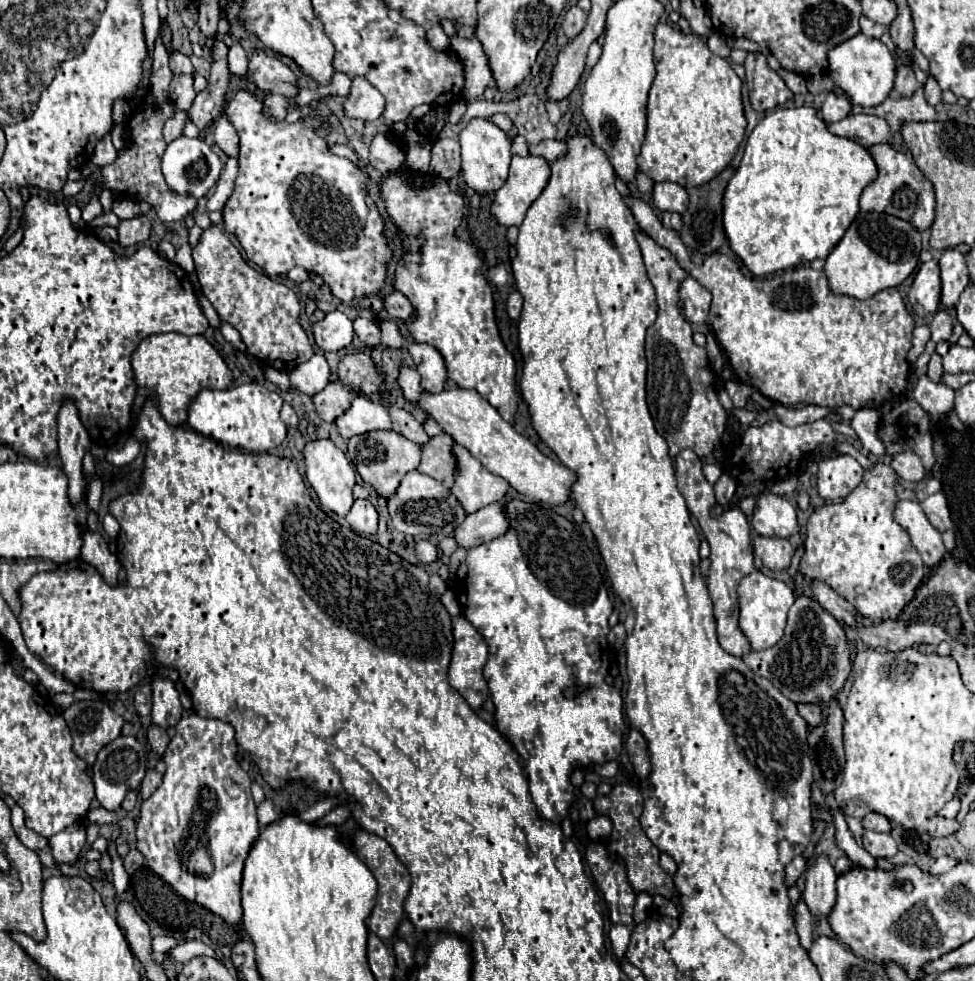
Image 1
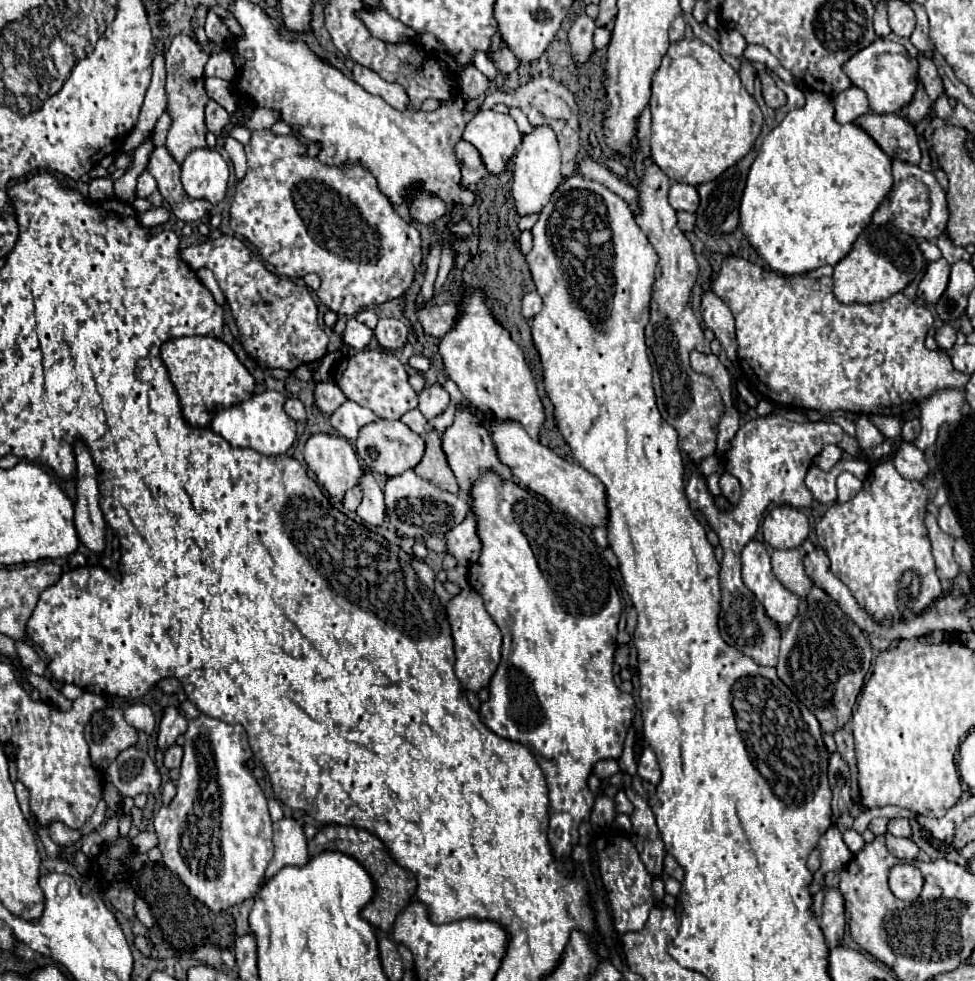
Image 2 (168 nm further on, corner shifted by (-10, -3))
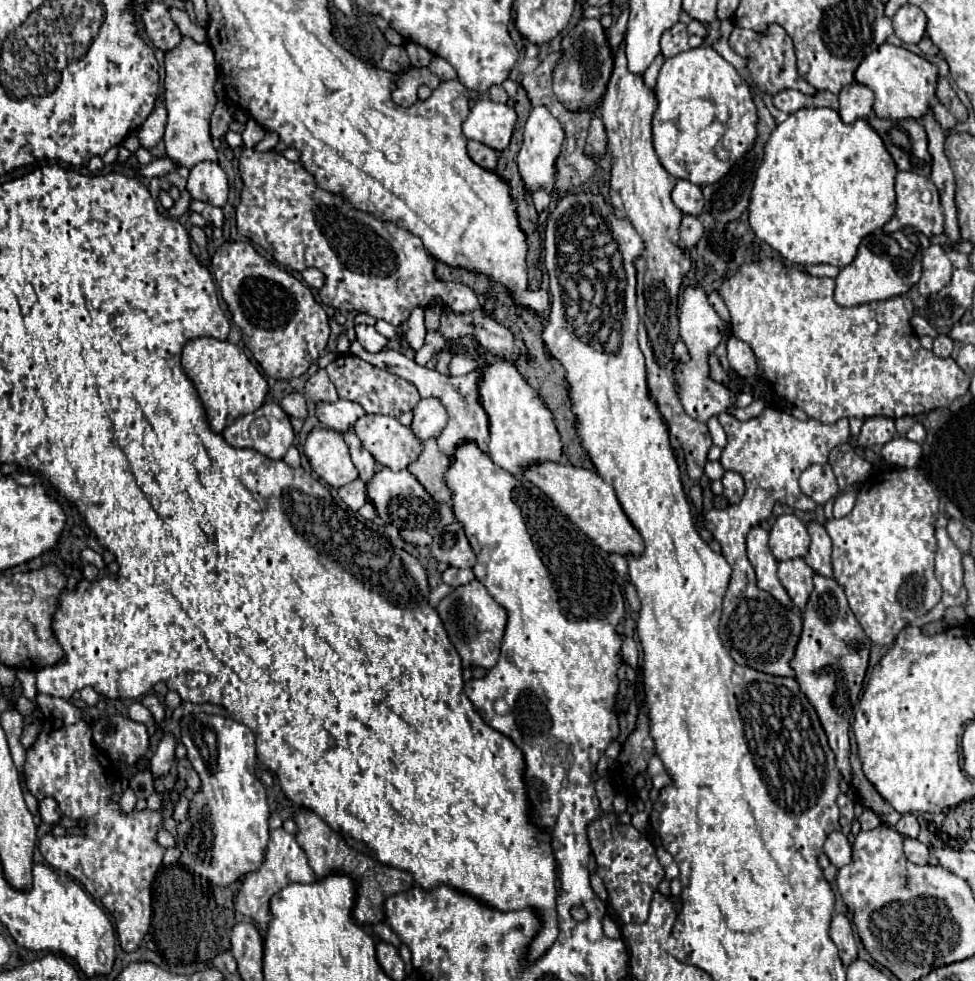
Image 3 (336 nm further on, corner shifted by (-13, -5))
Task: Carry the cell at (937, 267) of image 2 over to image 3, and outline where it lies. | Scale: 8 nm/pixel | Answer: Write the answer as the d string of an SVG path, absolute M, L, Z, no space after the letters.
M928 245L922 249L922 279L918 281L918 293L928 297L938 293L950 283L952 263L940 245Z

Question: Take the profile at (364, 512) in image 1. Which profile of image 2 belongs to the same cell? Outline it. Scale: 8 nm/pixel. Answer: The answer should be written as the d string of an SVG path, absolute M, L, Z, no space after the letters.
M365 469L359 477L359 487L363 491L363 501L357 507L357 515L369 523L369 525L381 525L385 519L385 503L383 503L383 491L375 479L375 473L371 469Z

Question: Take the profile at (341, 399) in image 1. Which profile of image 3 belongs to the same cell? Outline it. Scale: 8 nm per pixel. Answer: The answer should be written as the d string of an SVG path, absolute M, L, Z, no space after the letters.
M320 369L316 375L312 375L306 383L306 393L312 401L316 403L336 403L338 401L338 393L336 387L332 385L332 381L328 379L326 371Z

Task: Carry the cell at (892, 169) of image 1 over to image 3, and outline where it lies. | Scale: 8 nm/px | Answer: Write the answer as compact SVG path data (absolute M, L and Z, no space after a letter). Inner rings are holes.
M898 171L898 175L896 175L896 213L882 229L886 233L896 233L896 231L902 231L904 227L912 227L912 229L924 233L926 237L940 235L944 231L944 213L942 213L940 195L938 195L936 185L928 177L922 177L912 171ZM926 193L930 193L928 201L924 199Z

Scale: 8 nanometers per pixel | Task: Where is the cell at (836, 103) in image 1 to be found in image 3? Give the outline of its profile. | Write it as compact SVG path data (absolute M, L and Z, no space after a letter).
M852 83L840 91L840 117L844 123L852 123L856 119L866 119L872 113L874 93L860 83Z

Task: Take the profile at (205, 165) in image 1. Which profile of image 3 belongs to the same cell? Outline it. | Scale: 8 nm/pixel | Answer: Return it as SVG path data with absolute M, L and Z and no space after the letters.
M202 161L190 169L186 191L192 195L192 199L222 207L228 199L226 171L214 161Z

